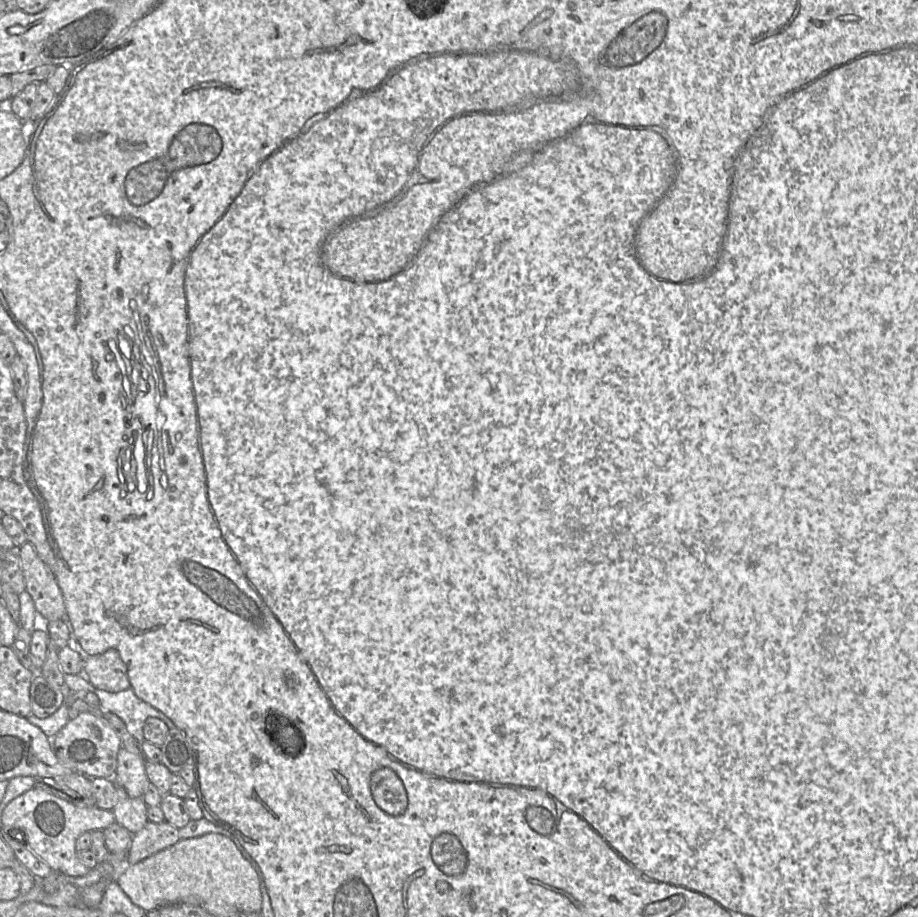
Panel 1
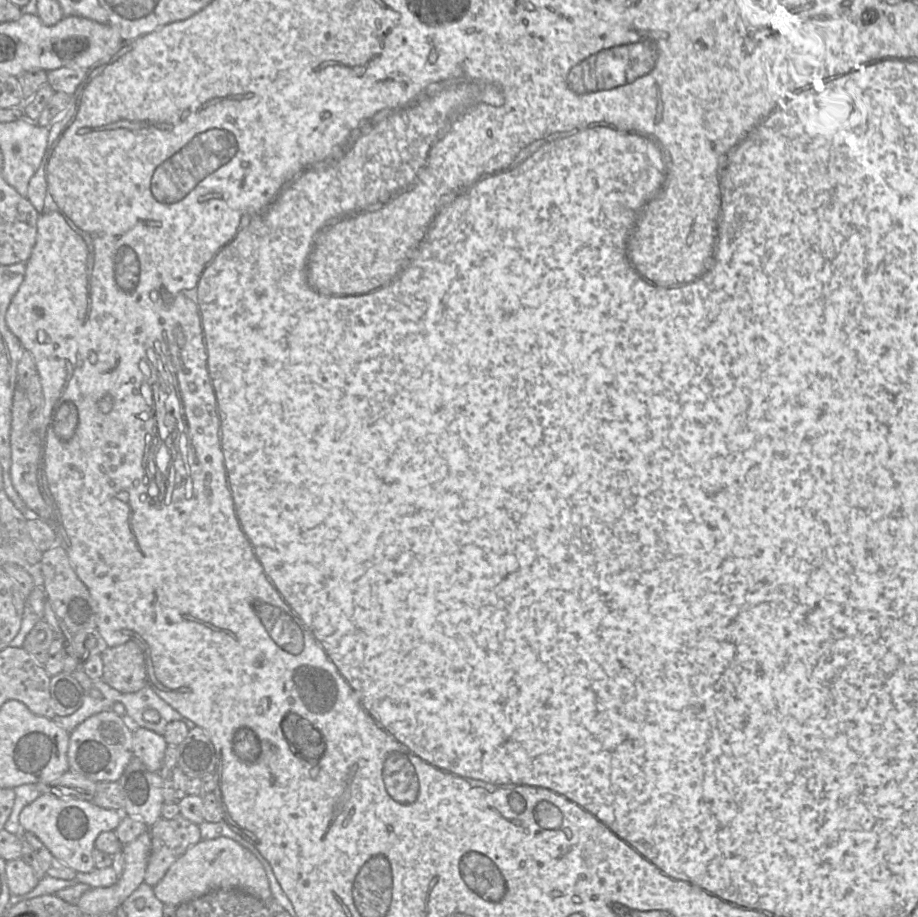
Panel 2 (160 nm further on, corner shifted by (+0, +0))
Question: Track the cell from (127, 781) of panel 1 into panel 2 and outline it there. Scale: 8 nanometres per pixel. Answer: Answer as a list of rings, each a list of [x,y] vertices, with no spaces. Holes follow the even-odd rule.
[[[139,727],[133,732],[133,757],[138,758],[151,772],[163,767],[163,758],[168,744],[162,735]]]

